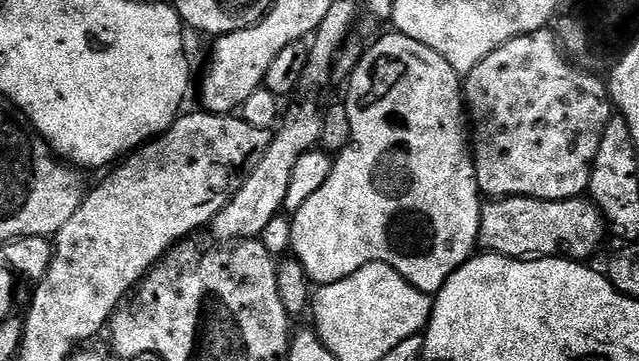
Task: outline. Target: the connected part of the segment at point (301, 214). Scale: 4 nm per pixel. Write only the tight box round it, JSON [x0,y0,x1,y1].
[291,33,483,297]

